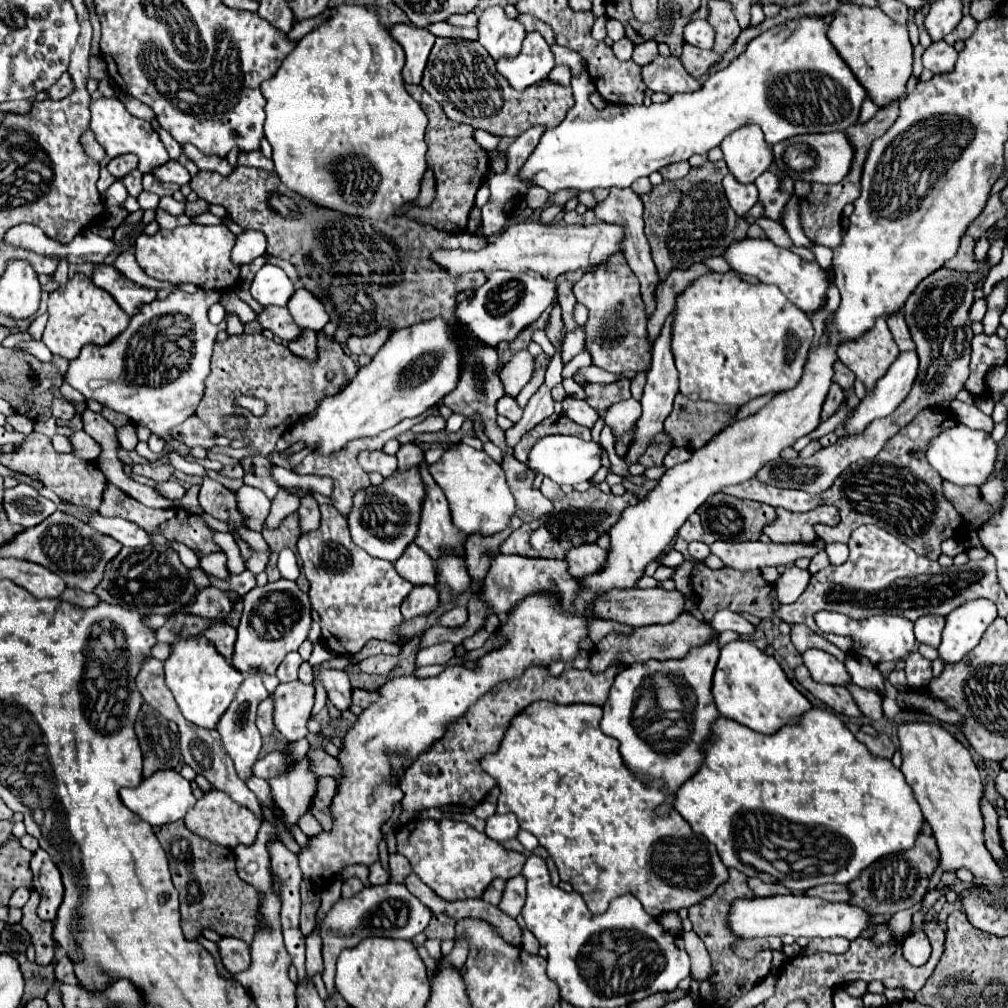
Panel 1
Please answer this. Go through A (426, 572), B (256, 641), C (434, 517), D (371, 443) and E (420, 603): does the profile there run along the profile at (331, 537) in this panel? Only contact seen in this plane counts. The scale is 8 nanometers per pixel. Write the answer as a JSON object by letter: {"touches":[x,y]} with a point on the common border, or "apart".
{"A":{"touches":[401,576]},"B":{"touches":[309,600]},"C":"apart","D":{"touches":[338,510]},"E":{"touches":[402,603]}}

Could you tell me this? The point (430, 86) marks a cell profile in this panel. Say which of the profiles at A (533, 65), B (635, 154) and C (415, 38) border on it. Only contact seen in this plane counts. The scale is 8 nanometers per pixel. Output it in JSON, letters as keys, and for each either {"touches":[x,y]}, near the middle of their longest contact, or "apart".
{"A":{"touches":[510,84]},"B":{"touches":[567,112]},"C":{"touches":[427,60]}}

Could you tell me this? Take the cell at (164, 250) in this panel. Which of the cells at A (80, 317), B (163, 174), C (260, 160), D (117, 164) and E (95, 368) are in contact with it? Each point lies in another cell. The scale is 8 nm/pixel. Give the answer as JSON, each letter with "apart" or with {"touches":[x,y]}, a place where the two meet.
{"A":"apart","B":"apart","C":"apart","D":"apart","E":{"touches":[209,290]}}

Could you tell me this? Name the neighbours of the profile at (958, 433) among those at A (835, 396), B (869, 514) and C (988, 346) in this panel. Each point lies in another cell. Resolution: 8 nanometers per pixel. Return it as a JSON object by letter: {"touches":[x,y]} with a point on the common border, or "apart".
{"A":"apart","B":{"touches":[927,448]},"C":"apart"}

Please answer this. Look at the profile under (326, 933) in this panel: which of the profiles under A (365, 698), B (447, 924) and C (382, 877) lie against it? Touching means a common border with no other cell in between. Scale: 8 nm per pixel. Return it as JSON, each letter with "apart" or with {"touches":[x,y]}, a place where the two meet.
{"A":"apart","B":{"touches":[429,922]},"C":{"touches":[381,884]}}

